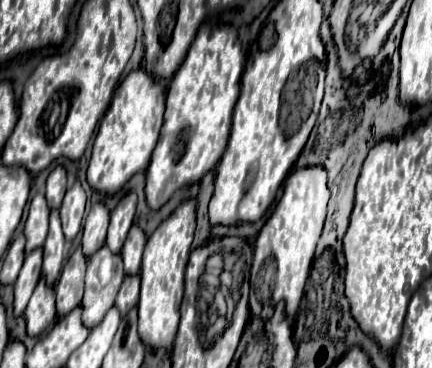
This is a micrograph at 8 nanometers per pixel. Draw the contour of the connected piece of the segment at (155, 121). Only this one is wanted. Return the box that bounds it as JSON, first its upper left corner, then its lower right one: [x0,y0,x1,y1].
[88,69,166,195]

